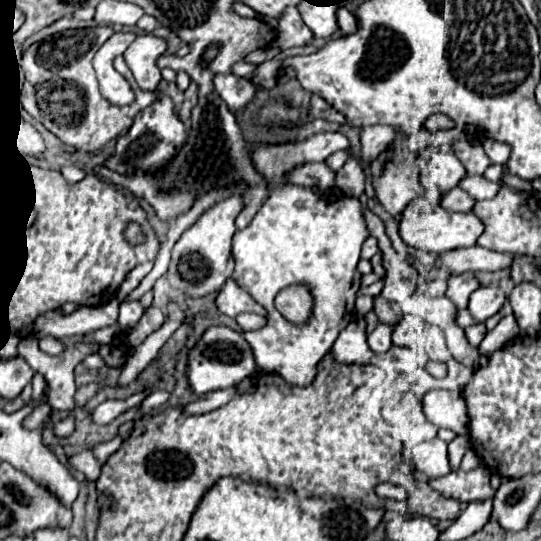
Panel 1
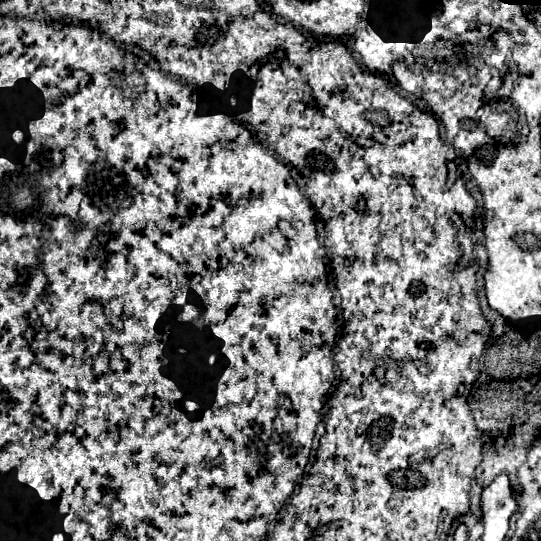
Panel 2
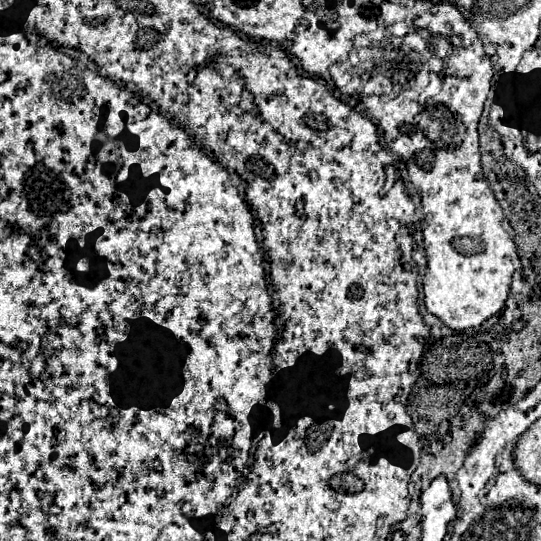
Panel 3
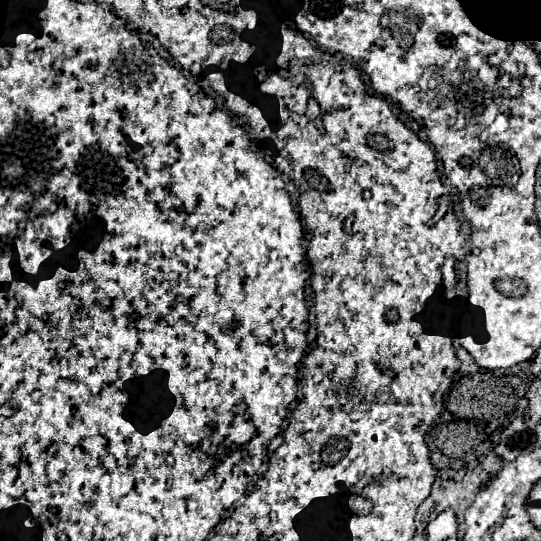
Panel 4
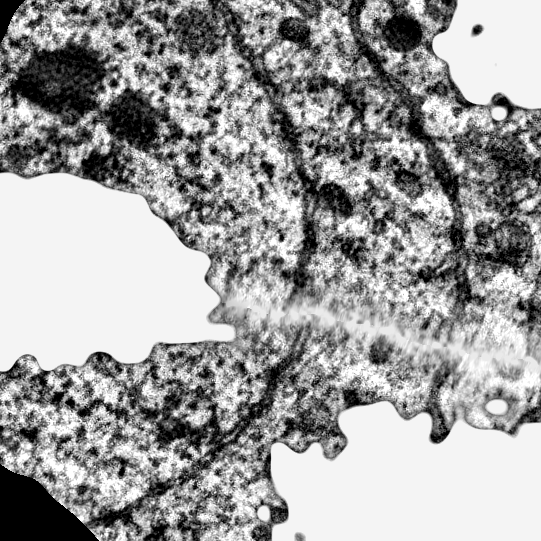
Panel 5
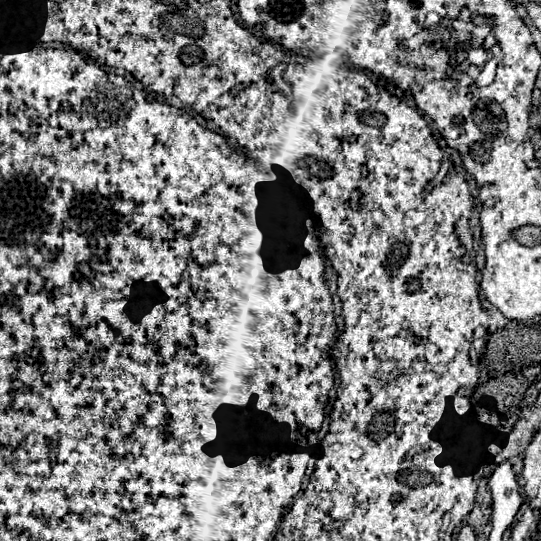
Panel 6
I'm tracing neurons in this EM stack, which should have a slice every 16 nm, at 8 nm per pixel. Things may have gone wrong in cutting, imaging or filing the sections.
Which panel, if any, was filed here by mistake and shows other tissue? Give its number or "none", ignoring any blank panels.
1

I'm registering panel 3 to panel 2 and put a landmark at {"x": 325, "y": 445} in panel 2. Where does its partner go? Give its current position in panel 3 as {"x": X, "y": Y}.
{"x": 262, "y": 449}

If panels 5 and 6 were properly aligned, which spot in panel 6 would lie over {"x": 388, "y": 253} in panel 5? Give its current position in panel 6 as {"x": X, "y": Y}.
{"x": 386, "y": 188}

